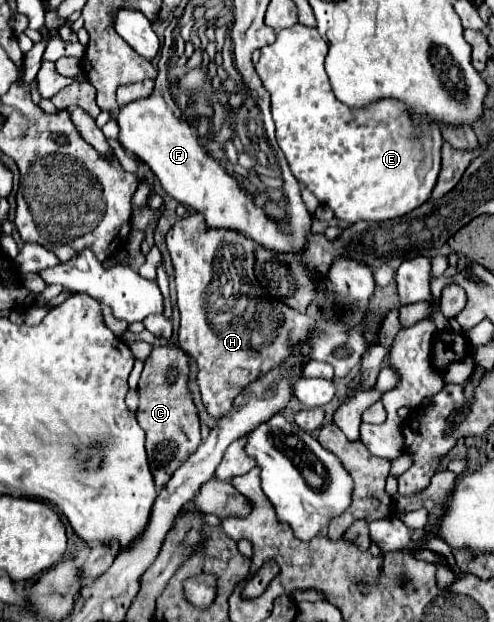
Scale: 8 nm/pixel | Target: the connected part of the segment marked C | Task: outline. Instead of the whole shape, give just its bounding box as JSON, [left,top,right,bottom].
[135,344,201,490]

